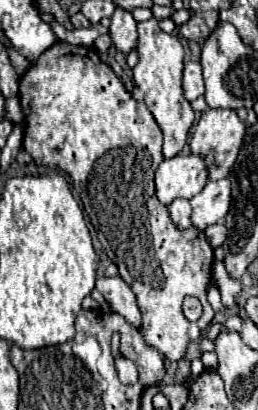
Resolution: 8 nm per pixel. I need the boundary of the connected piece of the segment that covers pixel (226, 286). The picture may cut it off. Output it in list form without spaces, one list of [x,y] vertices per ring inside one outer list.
[[[216,262],[216,264],[214,264],[214,278],[216,278],[216,282],[218,282],[224,308],[234,308],[234,296],[240,292],[240,282],[238,282],[238,280],[232,280],[232,278],[226,274],[222,262]]]

